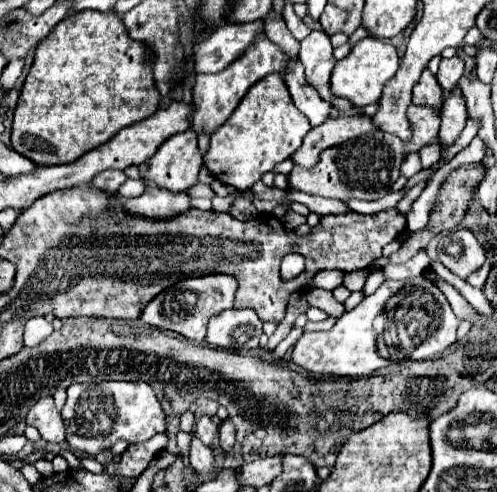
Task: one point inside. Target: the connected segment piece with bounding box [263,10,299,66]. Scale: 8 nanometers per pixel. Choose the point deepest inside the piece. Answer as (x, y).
(275, 28)

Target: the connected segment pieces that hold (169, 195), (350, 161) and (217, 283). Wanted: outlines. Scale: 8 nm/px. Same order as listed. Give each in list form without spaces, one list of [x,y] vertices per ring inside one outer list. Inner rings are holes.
[[[147,184],[143,196],[123,198],[121,202],[127,212],[149,218],[171,218],[191,208],[185,192],[165,192],[165,188],[157,188],[157,184]]]
[[[411,104],[407,108],[409,124],[413,128],[411,140],[401,140],[395,138],[389,132],[371,132],[369,136],[361,136],[355,140],[349,140],[341,146],[327,148],[321,154],[321,160],[315,168],[301,168],[295,166],[289,174],[291,188],[301,190],[305,194],[313,196],[323,196],[323,198],[337,198],[337,200],[349,200],[349,198],[359,198],[359,200],[377,200],[385,194],[389,194],[391,184],[399,178],[399,166],[403,158],[411,152],[421,150],[423,146],[431,144],[437,138],[437,128],[441,124],[439,114],[433,108],[427,106],[415,106]]]
[[[207,274],[199,278],[187,278],[173,284],[171,288],[161,292],[157,298],[153,298],[145,306],[141,320],[161,330],[173,330],[189,340],[203,342],[207,320],[225,308],[233,308],[235,292],[237,292],[237,280],[227,274]]]

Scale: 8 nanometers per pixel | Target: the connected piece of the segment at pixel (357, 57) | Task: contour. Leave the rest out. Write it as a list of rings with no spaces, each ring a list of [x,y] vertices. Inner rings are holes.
[[[365,38],[353,46],[349,56],[345,56],[343,60],[335,64],[333,74],[331,74],[331,92],[335,96],[347,98],[357,108],[375,104],[381,98],[385,82],[395,76],[397,68],[399,68],[399,56],[397,56],[395,46],[379,38]]]

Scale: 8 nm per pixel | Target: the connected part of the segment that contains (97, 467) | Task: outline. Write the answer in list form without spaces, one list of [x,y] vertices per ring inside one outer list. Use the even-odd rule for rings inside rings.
[[[79,454],[77,458],[79,458],[79,462],[81,462],[81,466],[83,466],[85,470],[89,470],[89,472],[93,472],[93,474],[101,474],[101,472],[103,472],[103,466],[101,466],[93,456]]]

